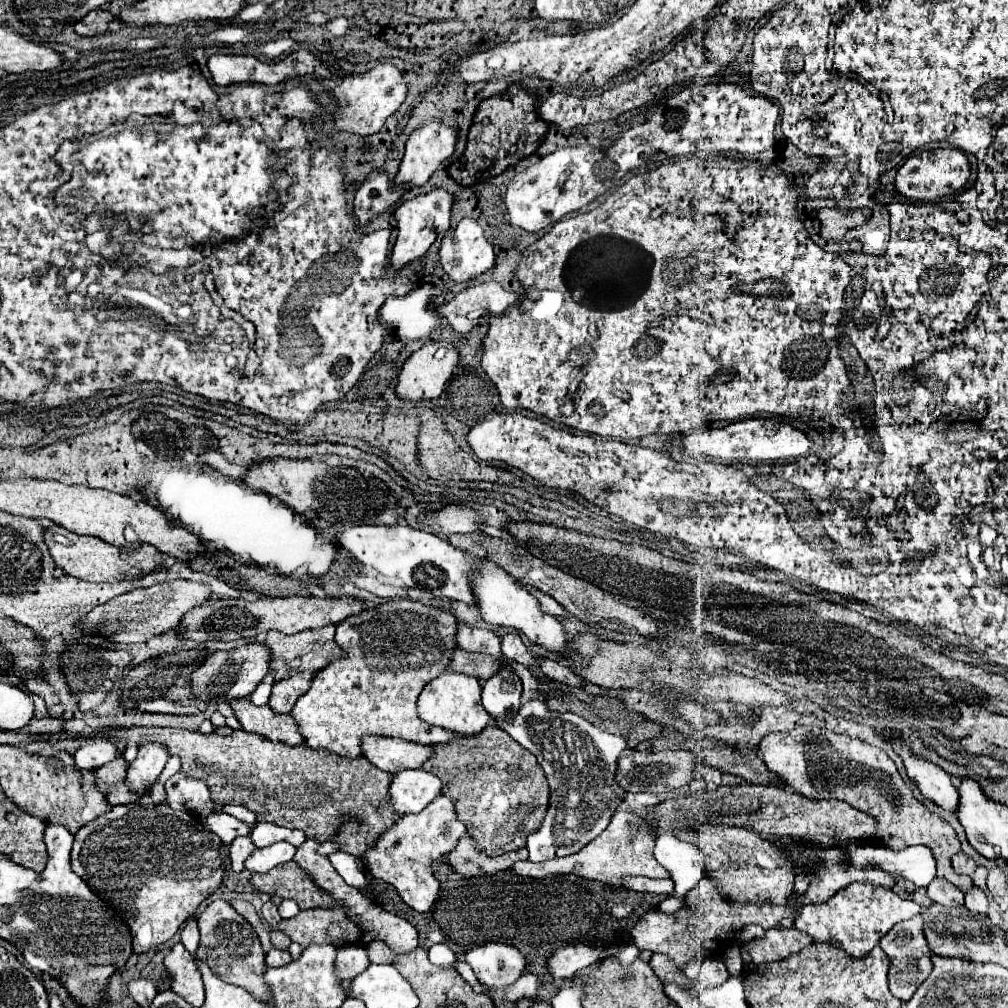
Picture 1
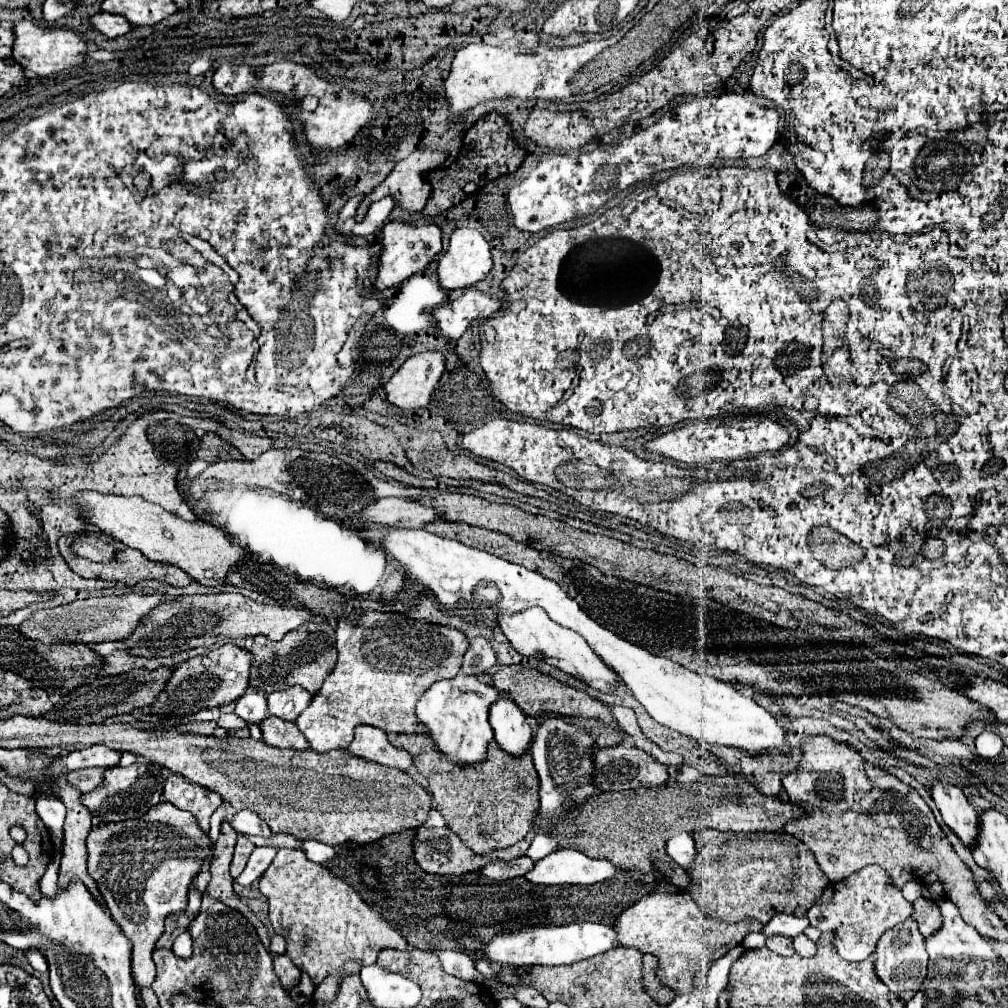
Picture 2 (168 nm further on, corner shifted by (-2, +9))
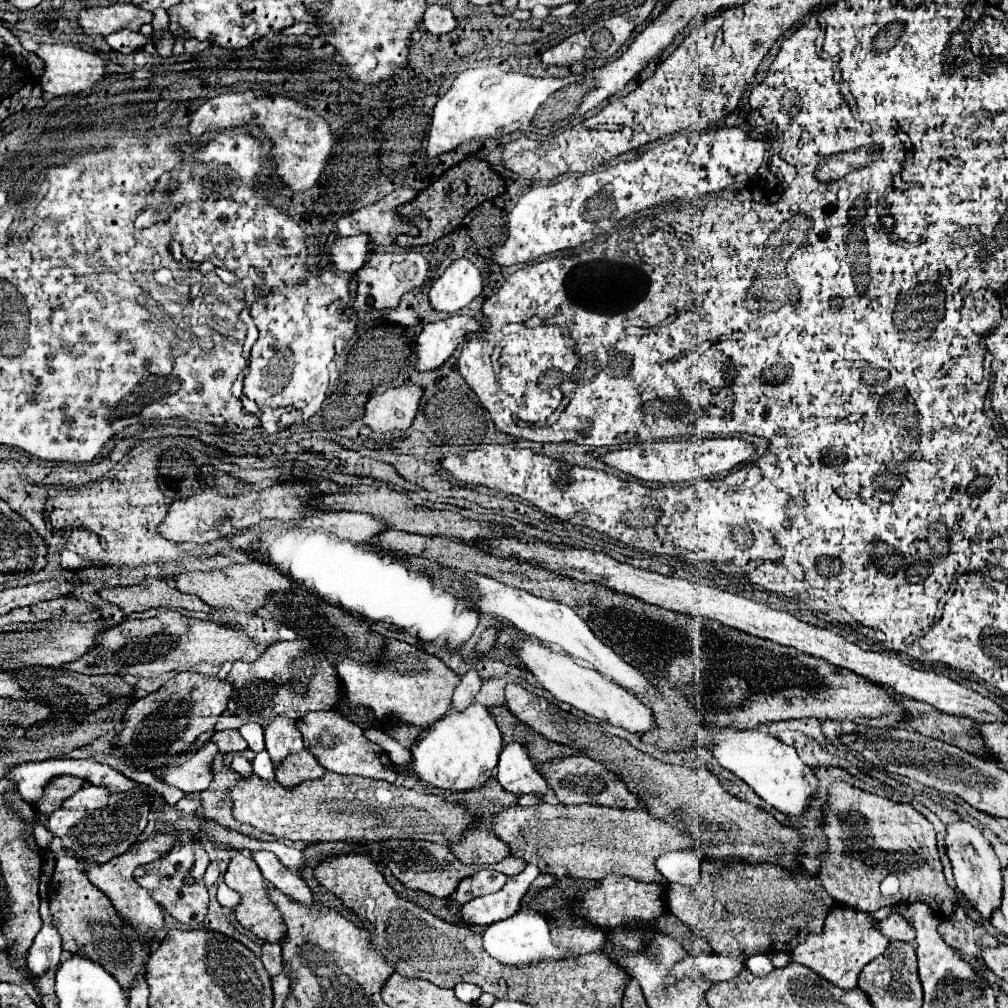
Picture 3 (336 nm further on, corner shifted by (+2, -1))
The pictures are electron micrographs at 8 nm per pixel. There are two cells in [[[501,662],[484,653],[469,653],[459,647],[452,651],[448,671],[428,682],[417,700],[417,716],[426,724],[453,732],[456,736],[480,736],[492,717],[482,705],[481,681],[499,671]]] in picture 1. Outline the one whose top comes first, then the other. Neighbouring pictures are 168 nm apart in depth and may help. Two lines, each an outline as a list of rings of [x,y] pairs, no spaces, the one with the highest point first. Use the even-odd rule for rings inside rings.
[[[454,647],[448,671],[463,673],[480,681],[486,681],[499,671],[500,666],[501,662],[495,657],[484,653],[469,653],[459,647]]]
[[[446,671],[428,682],[417,700],[417,716],[426,724],[453,732],[456,736],[480,736],[492,717],[482,705],[482,684],[475,677]]]

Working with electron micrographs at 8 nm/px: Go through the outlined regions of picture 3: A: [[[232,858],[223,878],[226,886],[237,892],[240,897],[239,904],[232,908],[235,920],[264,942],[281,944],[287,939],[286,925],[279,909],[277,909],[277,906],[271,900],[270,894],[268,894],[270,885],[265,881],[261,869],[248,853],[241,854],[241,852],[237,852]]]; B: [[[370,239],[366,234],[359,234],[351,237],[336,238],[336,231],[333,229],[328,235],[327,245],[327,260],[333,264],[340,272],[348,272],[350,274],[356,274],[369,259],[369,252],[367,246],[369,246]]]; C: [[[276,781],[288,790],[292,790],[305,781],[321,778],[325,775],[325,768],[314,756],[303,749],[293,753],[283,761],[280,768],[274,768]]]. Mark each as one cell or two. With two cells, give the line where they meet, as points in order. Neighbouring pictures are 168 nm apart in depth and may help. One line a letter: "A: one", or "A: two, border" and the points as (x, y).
A: one
B: one
C: one

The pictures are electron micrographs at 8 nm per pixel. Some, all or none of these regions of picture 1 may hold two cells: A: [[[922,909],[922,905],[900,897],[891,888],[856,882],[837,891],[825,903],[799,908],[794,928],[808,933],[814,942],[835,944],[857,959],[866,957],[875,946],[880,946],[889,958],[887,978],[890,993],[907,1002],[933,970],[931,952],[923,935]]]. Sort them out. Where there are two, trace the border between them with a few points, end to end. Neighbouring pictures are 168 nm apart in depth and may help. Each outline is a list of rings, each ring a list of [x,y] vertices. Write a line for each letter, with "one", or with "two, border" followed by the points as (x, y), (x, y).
A: two, border (919, 914), (897, 922), (880, 939), (877, 943), (878, 945)

